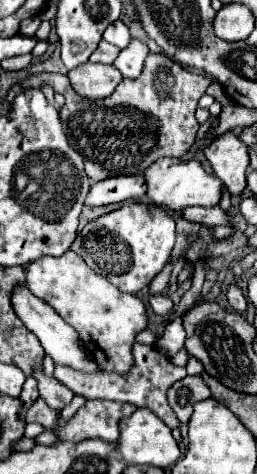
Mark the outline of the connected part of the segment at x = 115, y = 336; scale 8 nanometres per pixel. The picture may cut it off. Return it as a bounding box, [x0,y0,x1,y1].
[26,249,146,373]

